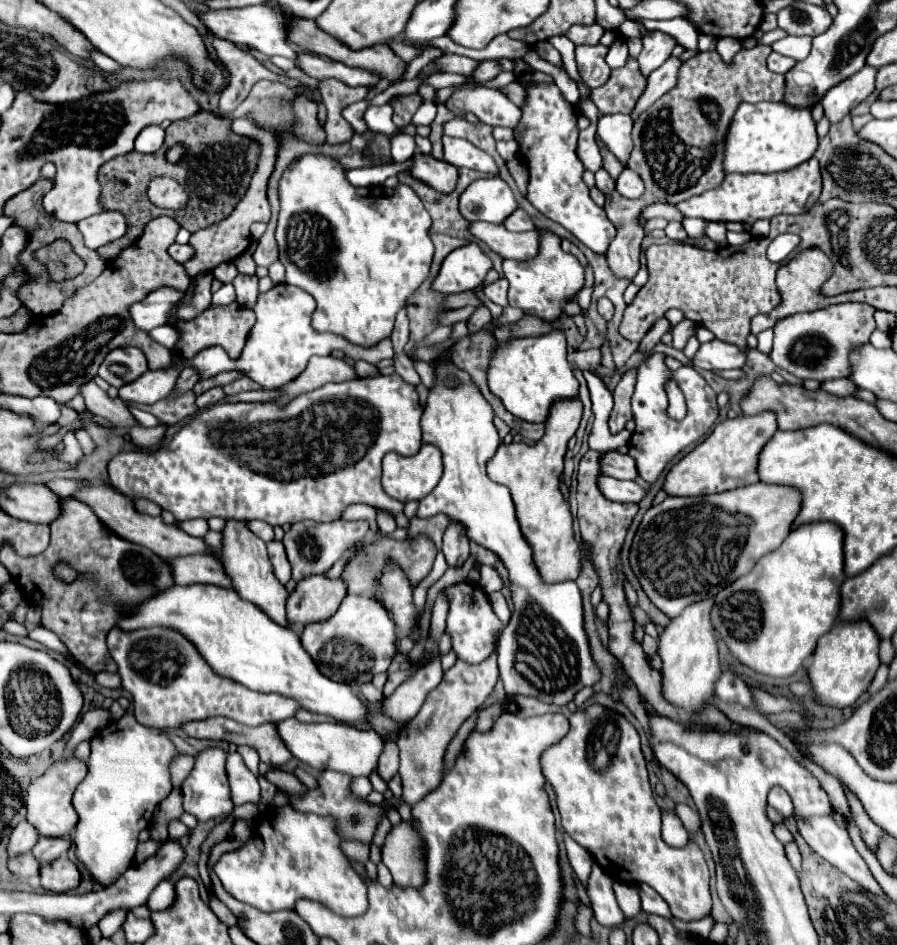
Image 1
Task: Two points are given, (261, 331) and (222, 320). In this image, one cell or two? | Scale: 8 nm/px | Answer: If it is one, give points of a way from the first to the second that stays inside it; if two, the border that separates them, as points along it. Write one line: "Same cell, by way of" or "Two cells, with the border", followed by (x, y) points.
Two cells, with the border (241, 354), (246, 343), (246, 338), (248, 337), (248, 334), (250, 333), (252, 326), (256, 323), (256, 313), (253, 311), (253, 309)

